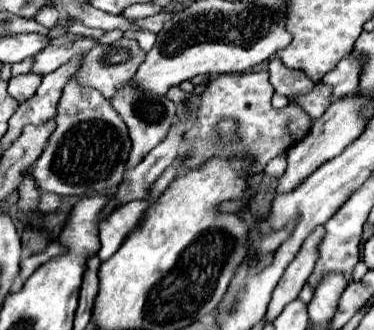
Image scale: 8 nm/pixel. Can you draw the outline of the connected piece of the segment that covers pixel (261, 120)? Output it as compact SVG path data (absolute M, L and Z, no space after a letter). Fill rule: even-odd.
M240 73L240 75L218 75L208 81L206 91L202 93L200 101L200 111L196 111L196 121L190 127L190 131L184 135L188 145L187 160L182 165L182 171L196 169L206 161L210 155L228 155L232 157L234 153L250 153L252 155L252 171L262 173L266 163L274 159L278 153L286 151L292 147L292 143L300 141L312 123L312 119L296 105L288 105L286 109L274 109L270 105L272 99L272 85L268 81L268 73ZM222 119L234 119L238 129L236 129L236 139L238 143L232 145L220 145L220 135L216 131L216 125Z

